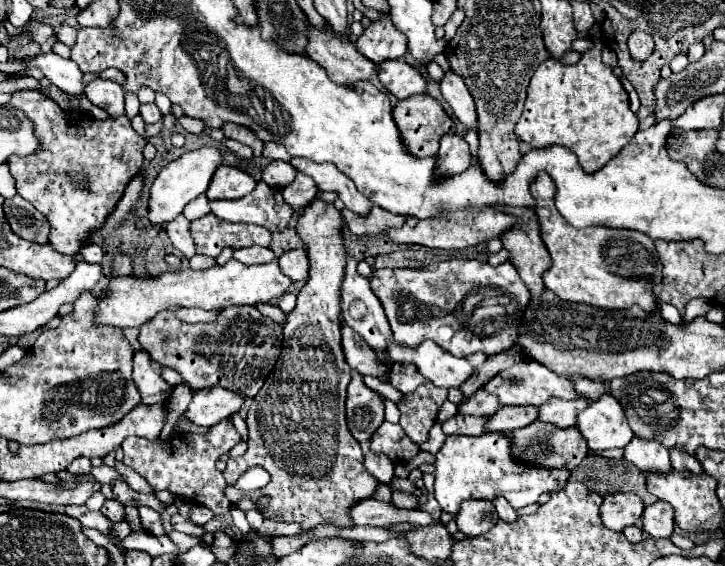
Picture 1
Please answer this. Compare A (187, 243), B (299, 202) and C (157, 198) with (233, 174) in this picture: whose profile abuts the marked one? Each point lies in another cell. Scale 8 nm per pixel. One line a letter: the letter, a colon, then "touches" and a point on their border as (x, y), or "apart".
A: apart
B: apart
C: touches (211, 177)

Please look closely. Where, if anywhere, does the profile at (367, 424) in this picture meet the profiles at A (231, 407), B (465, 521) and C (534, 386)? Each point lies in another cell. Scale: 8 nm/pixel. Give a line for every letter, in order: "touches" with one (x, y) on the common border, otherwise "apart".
A: apart
B: apart
C: apart

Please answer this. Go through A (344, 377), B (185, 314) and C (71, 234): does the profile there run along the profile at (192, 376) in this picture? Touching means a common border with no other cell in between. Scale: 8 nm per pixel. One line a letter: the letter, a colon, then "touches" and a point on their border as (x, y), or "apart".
A: touches (273, 366)
B: touches (196, 322)
C: apart

